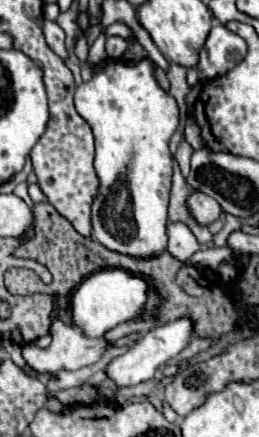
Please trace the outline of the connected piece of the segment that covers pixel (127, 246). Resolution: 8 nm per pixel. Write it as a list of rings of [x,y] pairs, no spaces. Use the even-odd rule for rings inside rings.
[[[148,61],[140,63],[106,63],[96,69],[94,77],[82,83],[74,95],[76,111],[88,121],[96,139],[94,167],[100,179],[100,193],[92,203],[92,235],[110,251],[136,259],[154,259],[166,251],[166,209],[172,183],[172,153],[168,141],[180,123],[180,111],[172,95],[168,95],[152,77]]]

